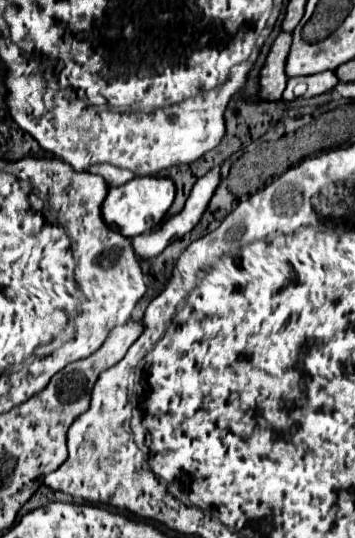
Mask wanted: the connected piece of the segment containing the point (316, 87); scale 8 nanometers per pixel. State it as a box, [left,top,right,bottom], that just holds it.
[282,71,338,101]

